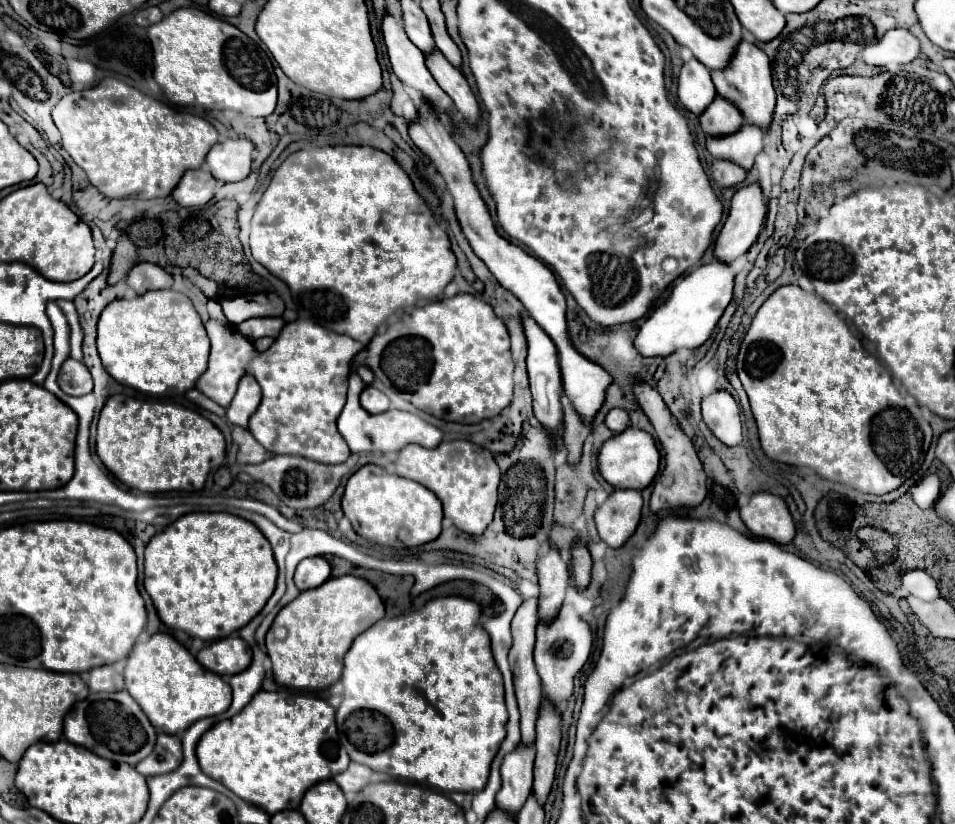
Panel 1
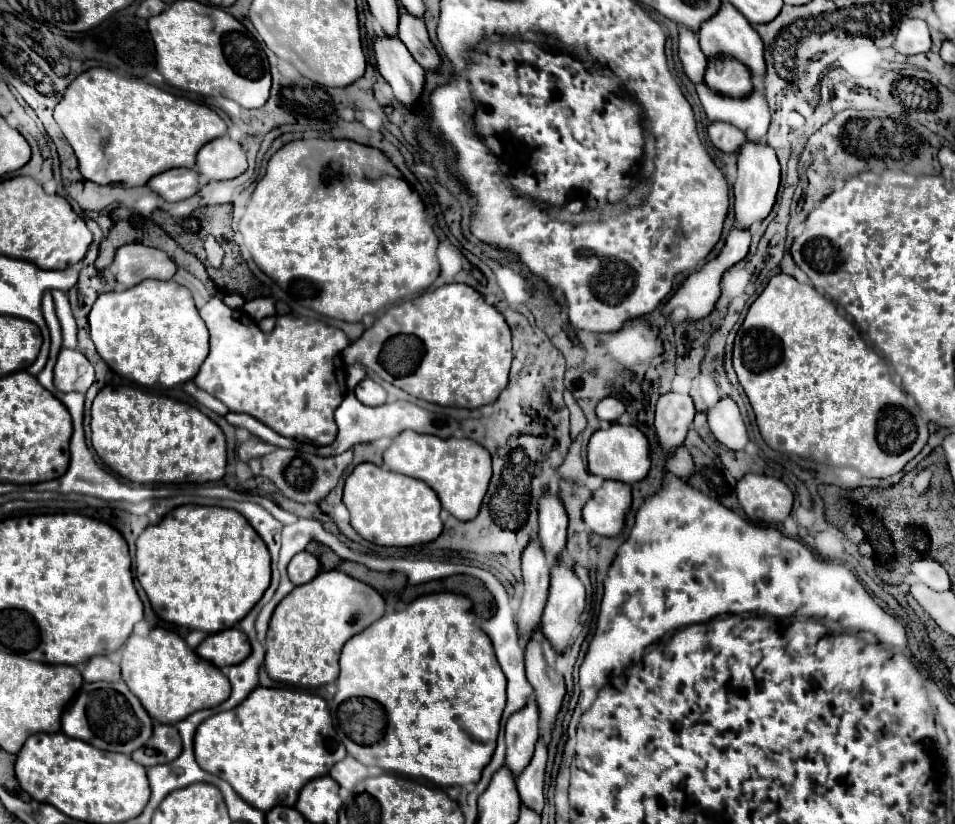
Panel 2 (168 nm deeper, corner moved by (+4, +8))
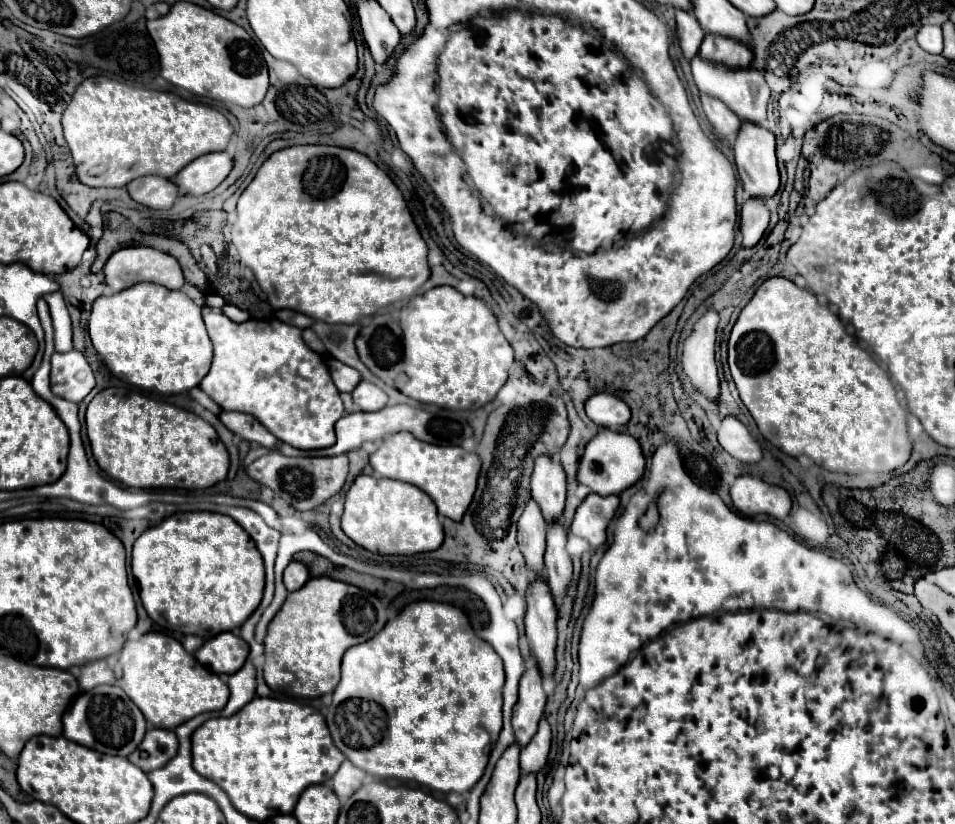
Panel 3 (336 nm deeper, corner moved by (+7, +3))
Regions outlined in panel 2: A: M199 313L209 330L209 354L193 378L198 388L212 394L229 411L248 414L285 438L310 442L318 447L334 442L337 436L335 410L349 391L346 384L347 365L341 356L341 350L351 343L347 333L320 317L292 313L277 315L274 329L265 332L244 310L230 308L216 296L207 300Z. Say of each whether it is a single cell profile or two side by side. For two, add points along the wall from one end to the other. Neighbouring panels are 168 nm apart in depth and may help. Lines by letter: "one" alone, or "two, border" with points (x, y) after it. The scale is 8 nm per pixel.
A: one

